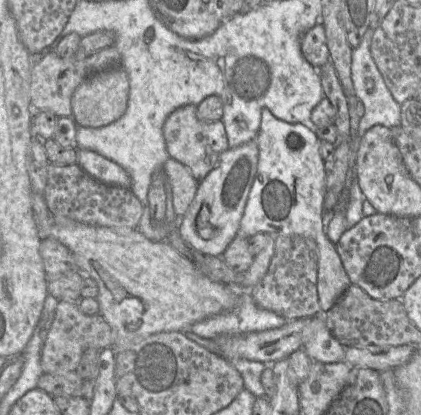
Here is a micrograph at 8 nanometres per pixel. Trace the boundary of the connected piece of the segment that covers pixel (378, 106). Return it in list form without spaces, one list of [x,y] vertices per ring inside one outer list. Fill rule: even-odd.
[[[369,27],[359,46],[352,50],[351,78],[355,96],[362,101],[365,108],[365,113],[360,118],[357,138],[362,138],[365,132],[374,125],[386,127],[401,125],[401,105],[393,98],[371,55],[370,46],[376,29],[376,27]]]

